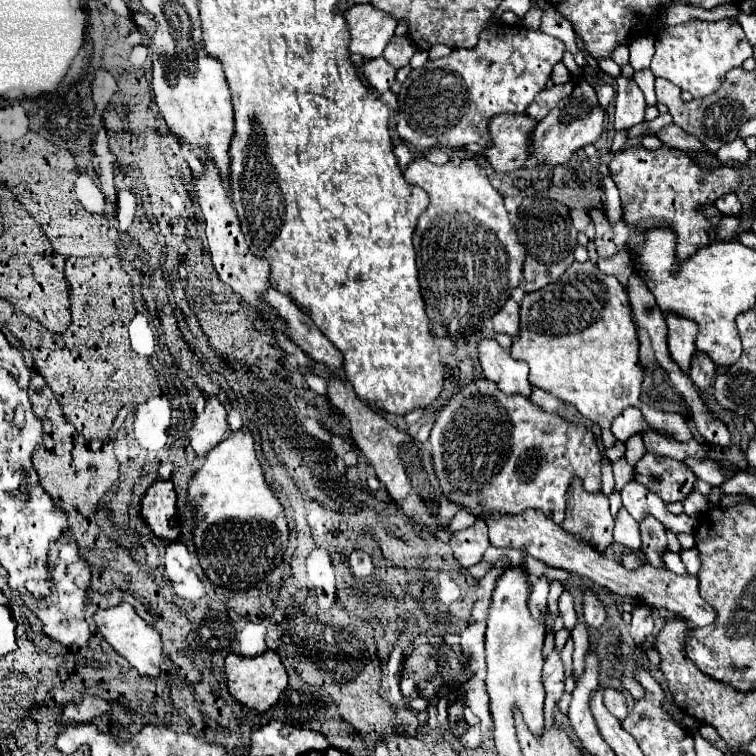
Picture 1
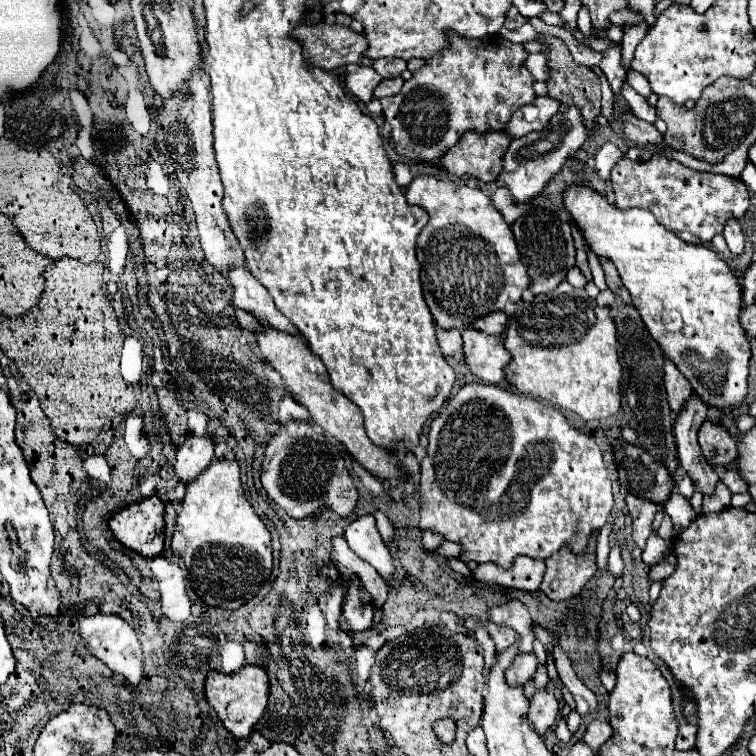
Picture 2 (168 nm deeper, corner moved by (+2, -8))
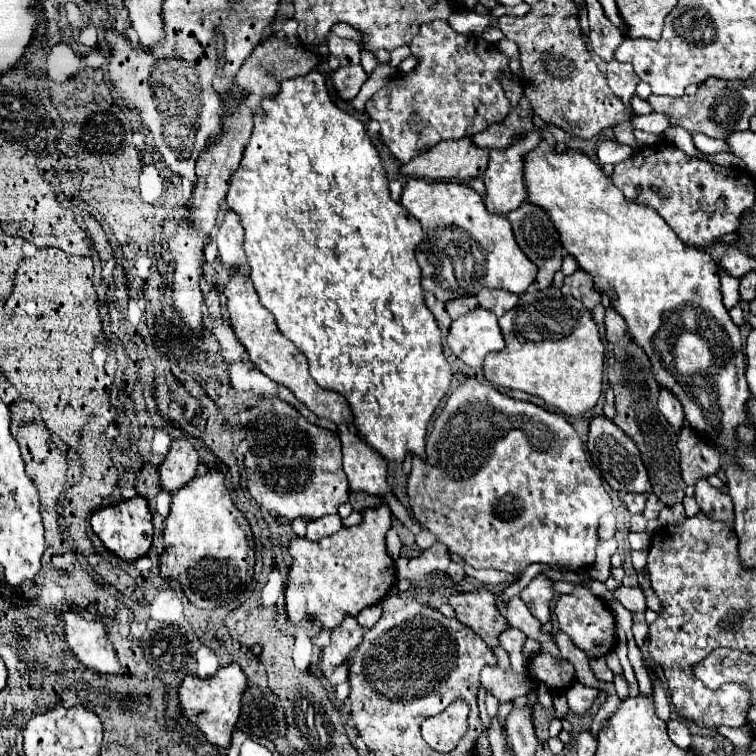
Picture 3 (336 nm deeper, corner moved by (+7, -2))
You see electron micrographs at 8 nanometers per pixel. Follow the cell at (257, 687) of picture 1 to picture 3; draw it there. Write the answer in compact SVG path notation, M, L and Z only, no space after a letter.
M236 662L220 668L218 674L214 674L210 678L198 678L198 676L190 674L182 680L180 690L178 690L182 712L204 732L208 742L212 742L216 746L230 746L232 732L240 718L242 696L244 696L246 688L248 688L248 676L242 672L242 668Z

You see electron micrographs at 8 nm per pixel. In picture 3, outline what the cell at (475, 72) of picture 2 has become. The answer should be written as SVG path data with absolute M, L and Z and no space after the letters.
M432 20L420 26L420 34L410 42L410 50L418 58L416 68L408 74L396 74L396 78L390 82L390 98L386 86L366 102L368 116L380 122L384 144L402 164L428 152L442 140L474 136L508 116L512 104L500 82L500 74L510 72L510 58L504 56L494 42L486 42L476 34L458 34L446 20Z

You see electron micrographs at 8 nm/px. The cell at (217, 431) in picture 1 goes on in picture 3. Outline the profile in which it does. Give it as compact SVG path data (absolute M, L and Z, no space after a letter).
M178 438L172 442L170 452L160 464L160 484L162 488L174 492L188 484L196 476L196 468L200 464L198 450L186 438Z

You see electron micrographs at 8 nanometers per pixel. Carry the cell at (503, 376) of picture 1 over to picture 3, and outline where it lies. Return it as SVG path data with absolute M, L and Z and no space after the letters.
M480 308L452 322L448 332L448 346L464 364L480 370L488 352L504 350L506 342L502 338L496 316Z

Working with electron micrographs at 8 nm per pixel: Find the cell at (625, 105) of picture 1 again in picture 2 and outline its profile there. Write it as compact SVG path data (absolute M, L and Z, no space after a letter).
M609 42L609 48L603 50L603 60L601 60L601 70L607 76L611 90L621 92L621 86L627 76L627 68L621 64L621 44L619 42Z

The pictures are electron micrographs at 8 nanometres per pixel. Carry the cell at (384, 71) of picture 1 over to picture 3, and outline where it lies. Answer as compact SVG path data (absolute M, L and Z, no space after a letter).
M360 64L338 68L332 74L334 88L342 100L352 100L360 92L360 86L366 82L366 78L368 78L368 74L364 72L364 68Z

